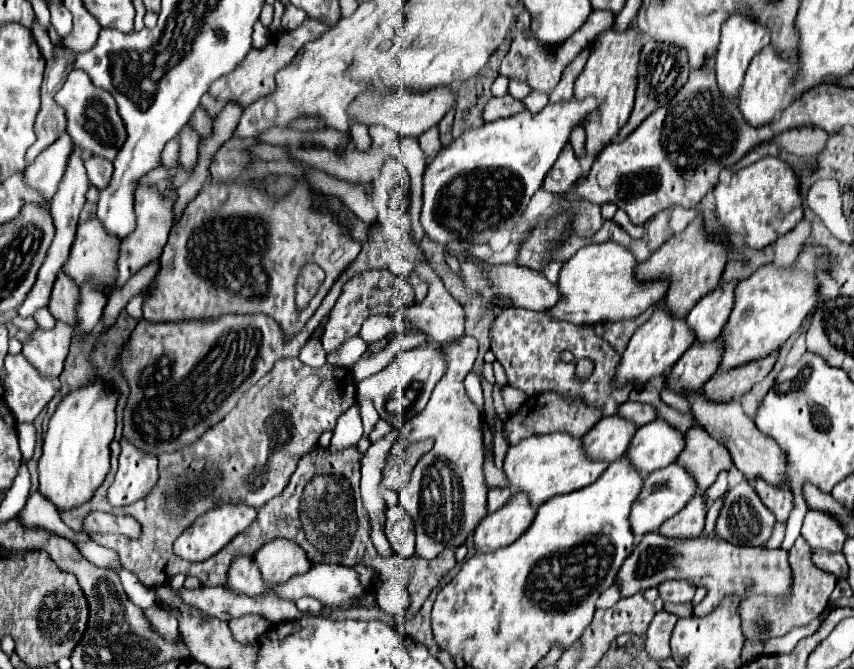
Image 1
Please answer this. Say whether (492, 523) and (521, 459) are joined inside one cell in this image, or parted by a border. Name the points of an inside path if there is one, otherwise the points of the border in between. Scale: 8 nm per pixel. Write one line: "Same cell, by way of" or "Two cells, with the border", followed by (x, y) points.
Two cells, with the border (515, 492), (524, 492), (529, 497), (531, 504), (534, 505), (534, 507), (536, 507)

